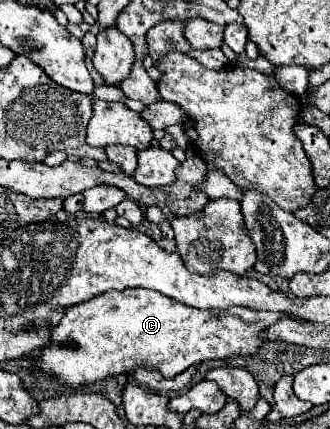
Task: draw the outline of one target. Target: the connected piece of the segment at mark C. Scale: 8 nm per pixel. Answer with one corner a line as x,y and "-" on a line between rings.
150,289
104,291
90,301
68,307
64,319
52,329
52,343
36,357
36,367
58,377
70,387
130,373
140,363
174,377
192,365
232,355
256,355
266,343
262,333
280,321
284,313
232,307
216,315
210,309
194,309

